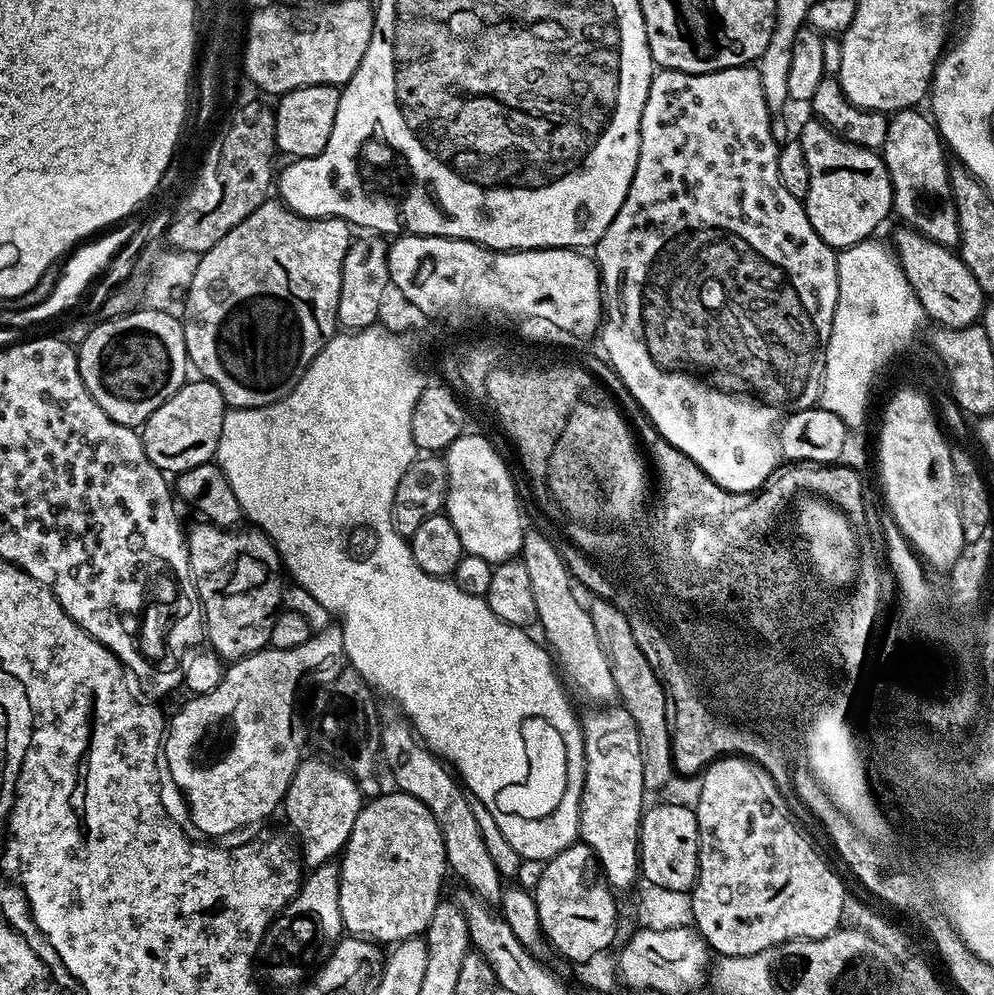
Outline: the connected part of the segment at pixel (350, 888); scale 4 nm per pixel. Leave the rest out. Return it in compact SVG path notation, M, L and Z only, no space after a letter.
M399 790L391 791L371 797L361 807L358 818L354 818L354 830L350 830L350 838L338 860L338 906L342 910L344 931L380 946L395 946L412 937L423 937L430 926L430 918L434 918L434 910L441 902L444 875L448 876L450 872L446 842L434 814L418 798Z

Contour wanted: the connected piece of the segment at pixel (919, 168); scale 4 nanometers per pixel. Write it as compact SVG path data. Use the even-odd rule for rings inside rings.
M904 108L889 117L882 155L891 174L893 209L905 225L952 248L959 243L960 227L949 182L948 154L935 121L919 112Z

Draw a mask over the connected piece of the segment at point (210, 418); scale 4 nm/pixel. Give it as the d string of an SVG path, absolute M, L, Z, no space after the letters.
M203 378L189 379L170 399L162 402L142 426L144 449L150 462L165 474L185 472L190 466L209 463L218 450L218 438L222 438L225 411L222 390L218 390L214 382Z

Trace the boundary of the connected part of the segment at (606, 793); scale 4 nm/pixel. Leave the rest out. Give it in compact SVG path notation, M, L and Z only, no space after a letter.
M600 706L583 713L584 793L580 799L579 839L594 850L609 888L621 890L637 883L640 870L640 818L646 811L642 782L644 759L634 718L623 706Z

